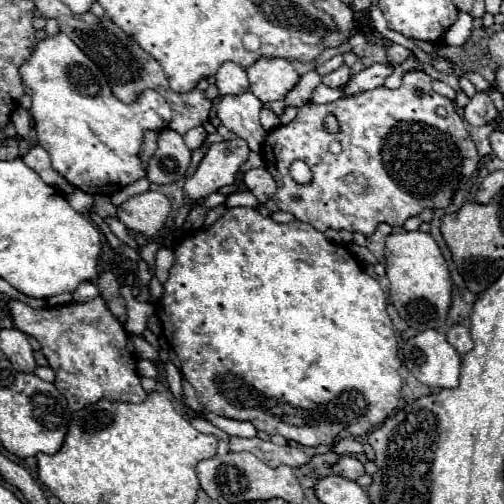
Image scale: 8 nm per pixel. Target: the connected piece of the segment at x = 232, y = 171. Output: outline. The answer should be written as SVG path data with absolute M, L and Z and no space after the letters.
M242 138L212 144L198 170L186 179L185 196L191 201L200 201L212 192L233 184L240 164L248 160L248 154L250 148Z

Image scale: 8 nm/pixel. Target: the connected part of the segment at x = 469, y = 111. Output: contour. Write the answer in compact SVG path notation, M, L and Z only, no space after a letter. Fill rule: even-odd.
M476 92L464 108L464 118L472 126L484 126L496 118L496 108L486 92Z

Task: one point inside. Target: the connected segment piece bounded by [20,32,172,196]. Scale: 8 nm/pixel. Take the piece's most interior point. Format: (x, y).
(93, 139)

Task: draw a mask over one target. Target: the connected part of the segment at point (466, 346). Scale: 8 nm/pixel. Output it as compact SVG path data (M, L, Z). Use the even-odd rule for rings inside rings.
M456 324L456 326L452 326L450 328L450 332L446 334L446 338L448 338L448 342L456 348L456 352L460 354L460 356L464 356L464 354L468 354L470 350L472 350L472 338L470 338L470 330L468 330L468 326L466 324Z

